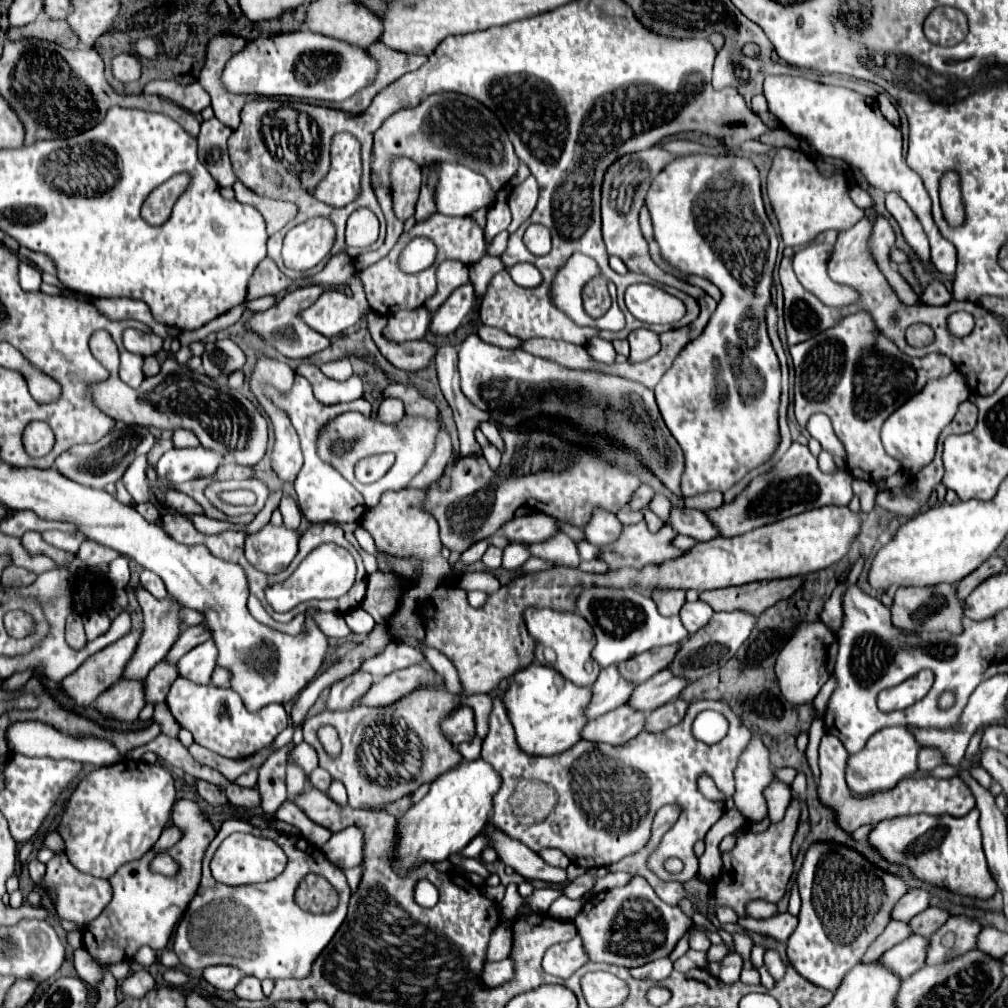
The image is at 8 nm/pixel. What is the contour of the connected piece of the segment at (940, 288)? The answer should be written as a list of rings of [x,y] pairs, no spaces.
[[[933,280],[933,282],[931,282],[931,284],[925,288],[925,292],[923,292],[921,300],[923,300],[925,304],[941,306],[941,304],[947,304],[947,302],[951,300],[951,292],[947,290],[947,286],[945,286],[943,282]]]

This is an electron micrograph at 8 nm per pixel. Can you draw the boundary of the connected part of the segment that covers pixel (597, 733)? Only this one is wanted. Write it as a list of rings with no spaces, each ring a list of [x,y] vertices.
[[[619,706],[617,710],[587,722],[581,730],[581,740],[625,744],[643,730],[645,716],[647,714],[629,710],[629,706]]]

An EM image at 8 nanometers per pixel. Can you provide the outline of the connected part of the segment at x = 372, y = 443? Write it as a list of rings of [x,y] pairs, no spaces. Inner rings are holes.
[[[345,412],[345,414],[339,414],[337,418],[333,418],[326,426],[323,426],[323,430],[317,438],[318,455],[327,464],[333,464],[333,468],[337,468],[337,472],[341,472],[361,492],[367,506],[375,506],[383,492],[405,488],[409,484],[409,480],[423,468],[423,464],[427,462],[427,458],[429,458],[429,454],[435,446],[437,430],[439,430],[437,420],[427,420],[427,418],[419,418],[419,416],[415,416],[415,418],[405,416],[397,424],[383,424],[375,414],[371,418],[365,418],[359,412]],[[351,438],[359,438],[359,442],[353,446],[351,452],[341,456],[331,452],[334,442],[337,440],[351,440]],[[383,452],[393,452],[395,454],[395,464],[391,466],[391,470],[381,480],[377,480],[369,486],[362,486],[354,476],[355,464],[361,458],[367,458],[367,456],[373,456],[373,454],[383,454]]]

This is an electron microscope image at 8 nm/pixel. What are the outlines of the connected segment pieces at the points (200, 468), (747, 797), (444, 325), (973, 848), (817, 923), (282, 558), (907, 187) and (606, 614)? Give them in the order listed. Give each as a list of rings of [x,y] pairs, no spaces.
[[[203,446],[169,450],[159,460],[159,476],[169,478],[171,482],[187,482],[205,474],[213,474],[221,462],[223,458],[219,454],[213,454]]]
[[[751,738],[735,770],[737,792],[733,796],[735,808],[749,822],[761,822],[767,816],[767,802],[763,796],[763,790],[773,780],[775,780],[775,774],[769,762],[769,750],[759,738]]]
[[[465,284],[451,292],[451,296],[439,306],[437,312],[433,312],[429,332],[435,336],[449,336],[459,328],[459,324],[465,322],[465,318],[471,314],[475,306],[475,294],[473,286]]]
[[[977,808],[961,818],[949,814],[885,818],[873,826],[867,842],[883,860],[887,860],[887,864],[905,866],[911,876],[931,886],[947,888],[955,894],[979,900],[989,900],[997,892],[997,882],[993,880],[983,854]]]
[[[813,844],[797,876],[801,912],[795,932],[787,940],[787,958],[793,968],[815,986],[837,990],[841,978],[861,962],[869,942],[889,924],[889,910],[907,892],[901,878],[883,874],[875,866],[839,844]]]
[[[267,524],[261,532],[245,538],[245,558],[259,572],[277,574],[295,558],[297,540],[299,536],[293,530]]]
[[[767,76],[765,98],[769,102],[769,110],[779,118],[781,126],[785,126],[795,136],[809,140],[821,156],[839,158],[859,168],[869,180],[869,184],[881,188],[883,192],[897,190],[901,198],[911,206],[911,210],[917,214],[925,228],[925,234],[929,236],[931,262],[935,264],[935,268],[947,276],[955,274],[955,246],[949,240],[945,240],[937,230],[931,218],[929,194],[923,188],[921,178],[903,160],[903,134],[881,114],[875,98],[867,98],[849,88],[827,86],[797,76]]]
[[[589,586],[583,590],[583,594],[577,600],[577,614],[581,614],[595,628],[597,644],[593,648],[593,660],[597,660],[601,668],[619,664],[625,658],[637,656],[651,648],[679,644],[689,636],[679,616],[671,616],[671,618],[661,616],[651,596],[635,590]]]

